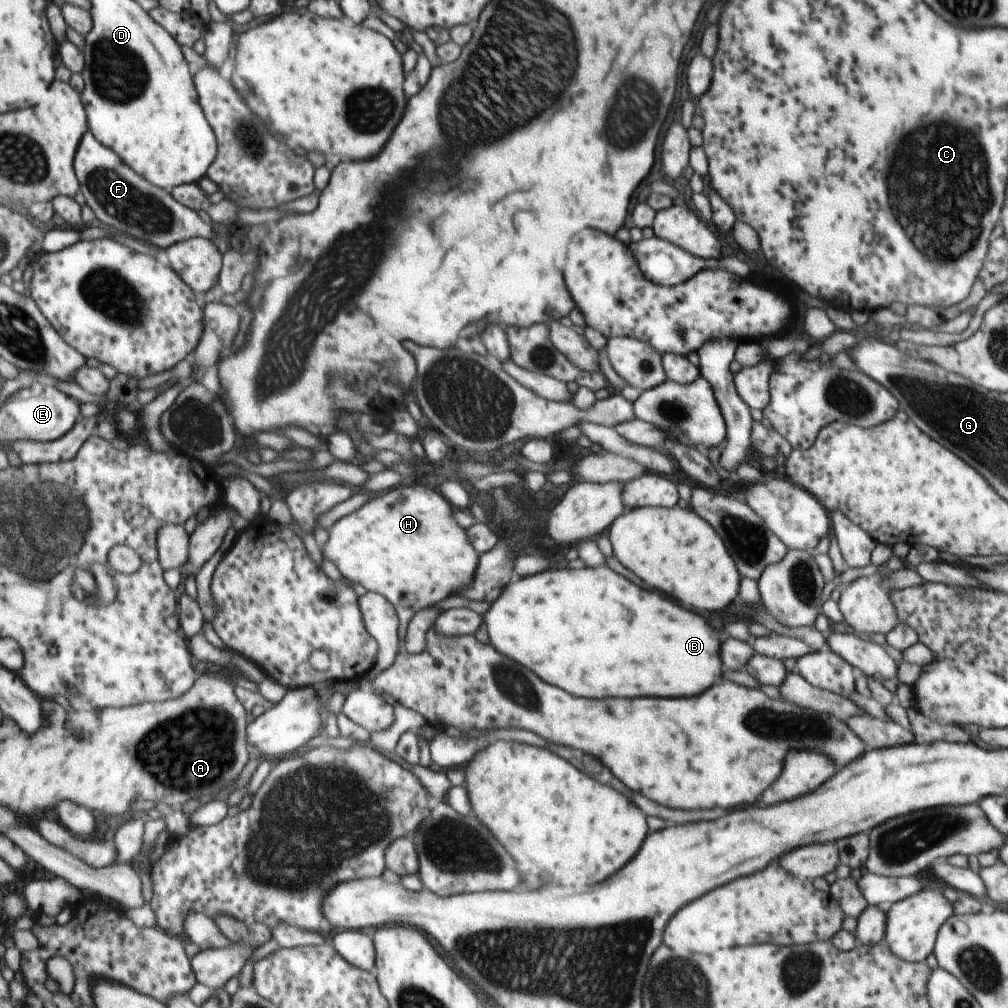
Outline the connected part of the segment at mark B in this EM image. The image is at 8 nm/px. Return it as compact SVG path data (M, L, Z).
M605 565L592 567L581 567L578 569L555 568L534 575L527 575L520 579L514 577L505 587L499 598L490 603L490 608L482 616L486 632L489 637L489 645L497 652L503 653L511 660L519 660L525 668L531 668L531 672L539 672L543 680L549 684L555 684L563 688L565 692L571 692L573 696L583 698L607 698L607 696L619 696L619 698L641 698L641 696L655 696L655 698L691 698L713 686L719 678L719 638L713 634L713 628L705 622L705 618L699 618L697 614L677 606L675 602L669 602L661 598L655 592L643 590L635 586L633 582L625 580L623 576L611 572Z

